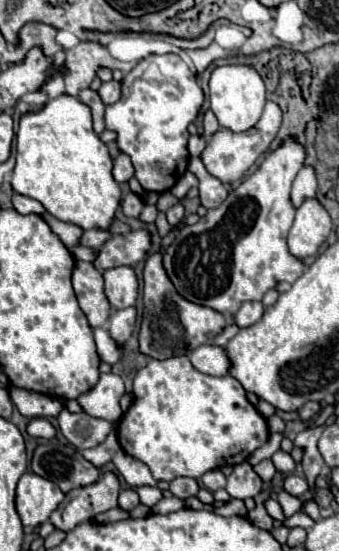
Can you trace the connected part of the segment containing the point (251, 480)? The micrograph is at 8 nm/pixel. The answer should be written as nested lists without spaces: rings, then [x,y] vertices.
[[[240,463],[234,467],[234,471],[228,475],[226,491],[232,499],[246,499],[256,497],[262,491],[262,479],[256,475],[250,463]]]

